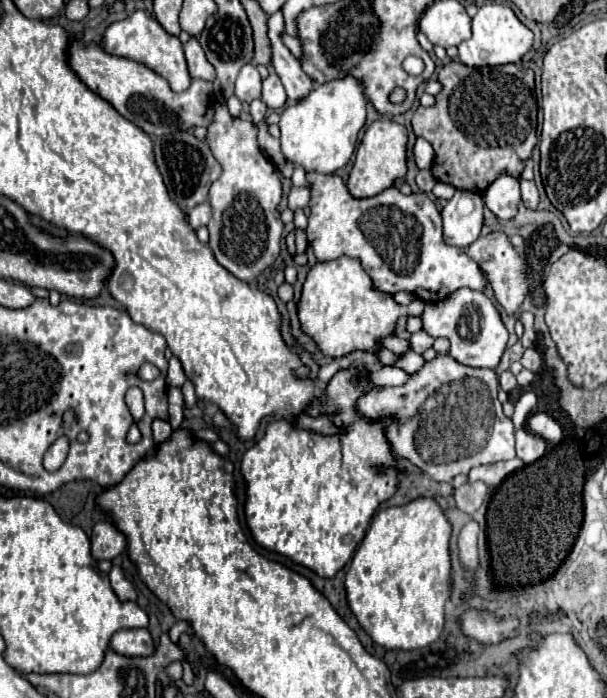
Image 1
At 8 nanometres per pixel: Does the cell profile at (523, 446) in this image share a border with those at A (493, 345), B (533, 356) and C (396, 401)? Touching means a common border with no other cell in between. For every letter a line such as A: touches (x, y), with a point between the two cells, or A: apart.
A: apart
B: apart
C: touches (515, 443)

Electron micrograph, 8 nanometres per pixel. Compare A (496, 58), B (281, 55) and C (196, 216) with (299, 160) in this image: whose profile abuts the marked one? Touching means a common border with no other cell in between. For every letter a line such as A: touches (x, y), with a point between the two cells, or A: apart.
A: apart
B: touches (306, 96)
C: apart

